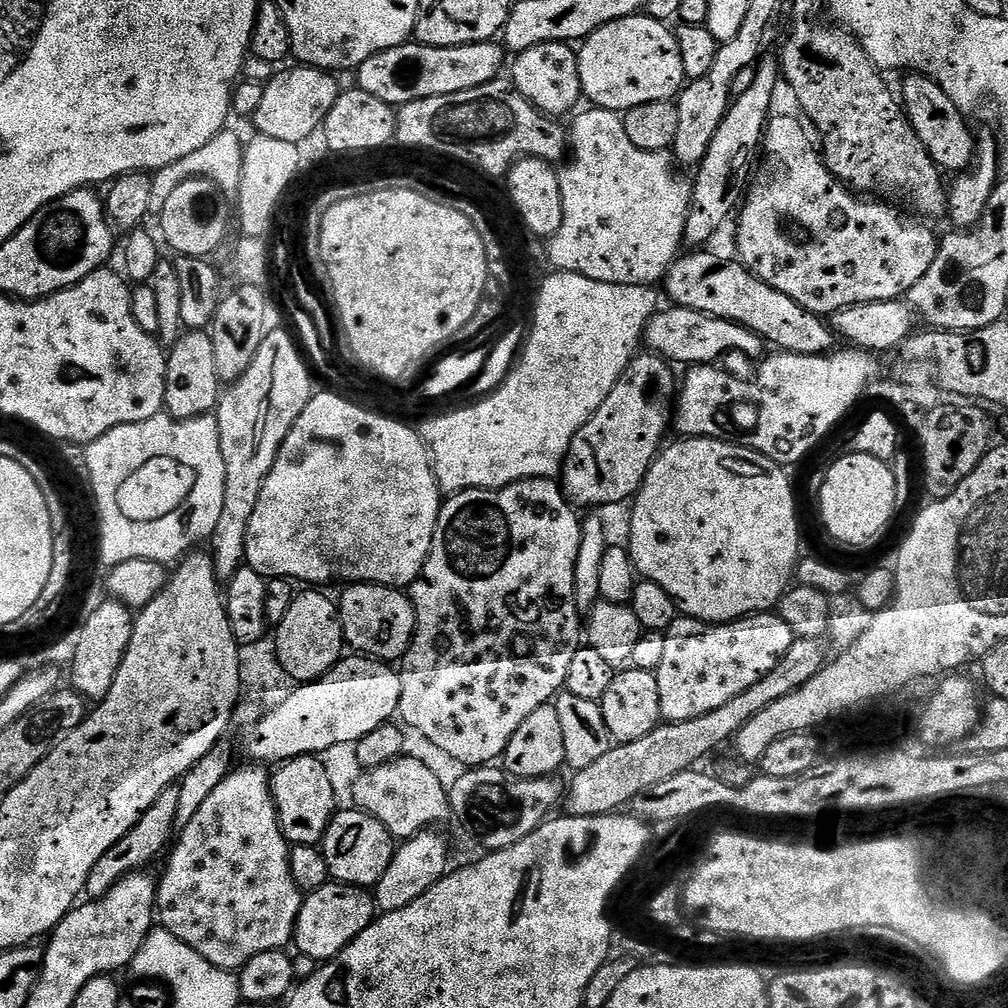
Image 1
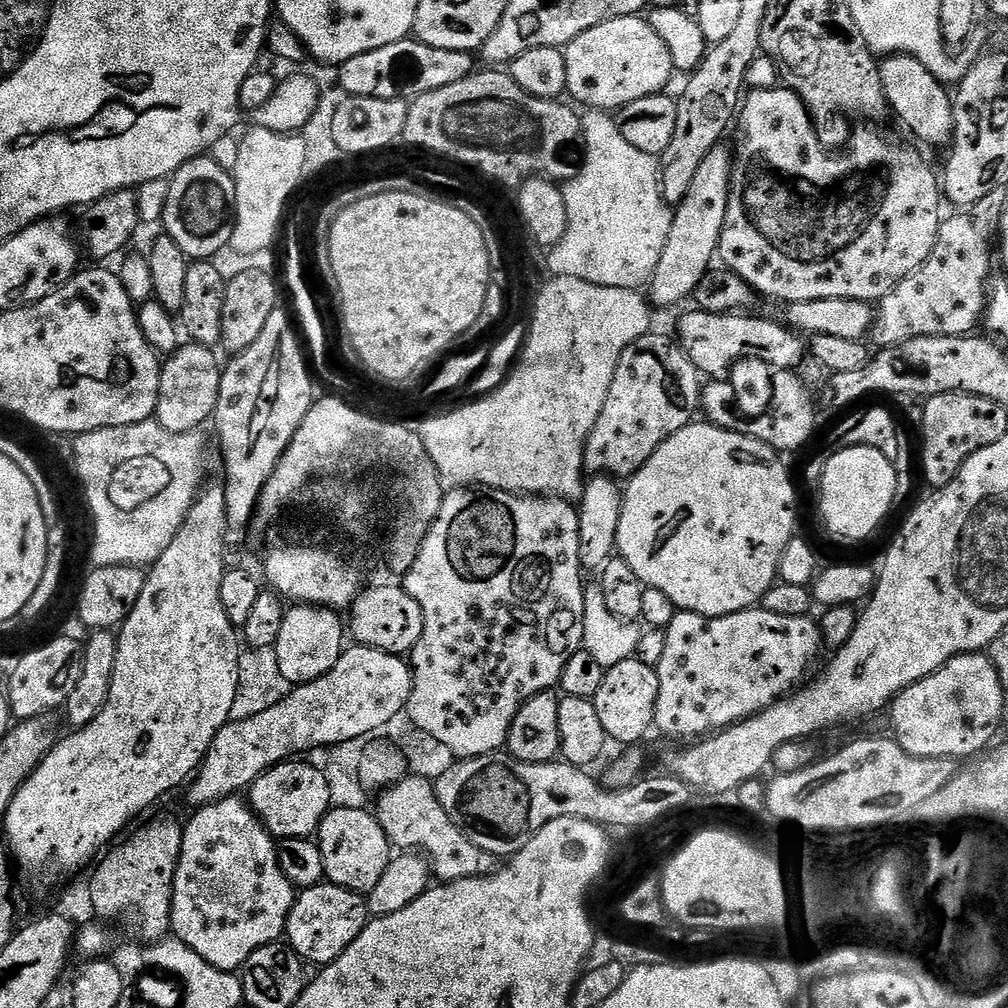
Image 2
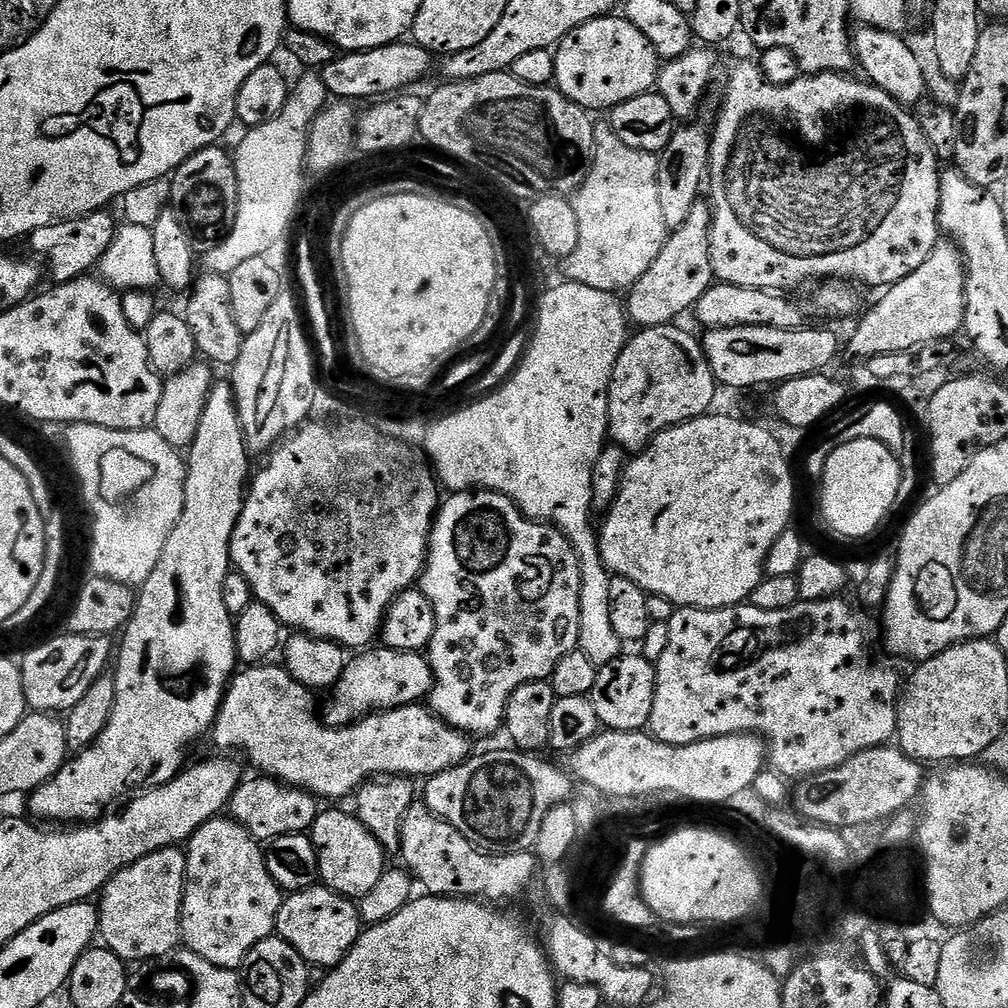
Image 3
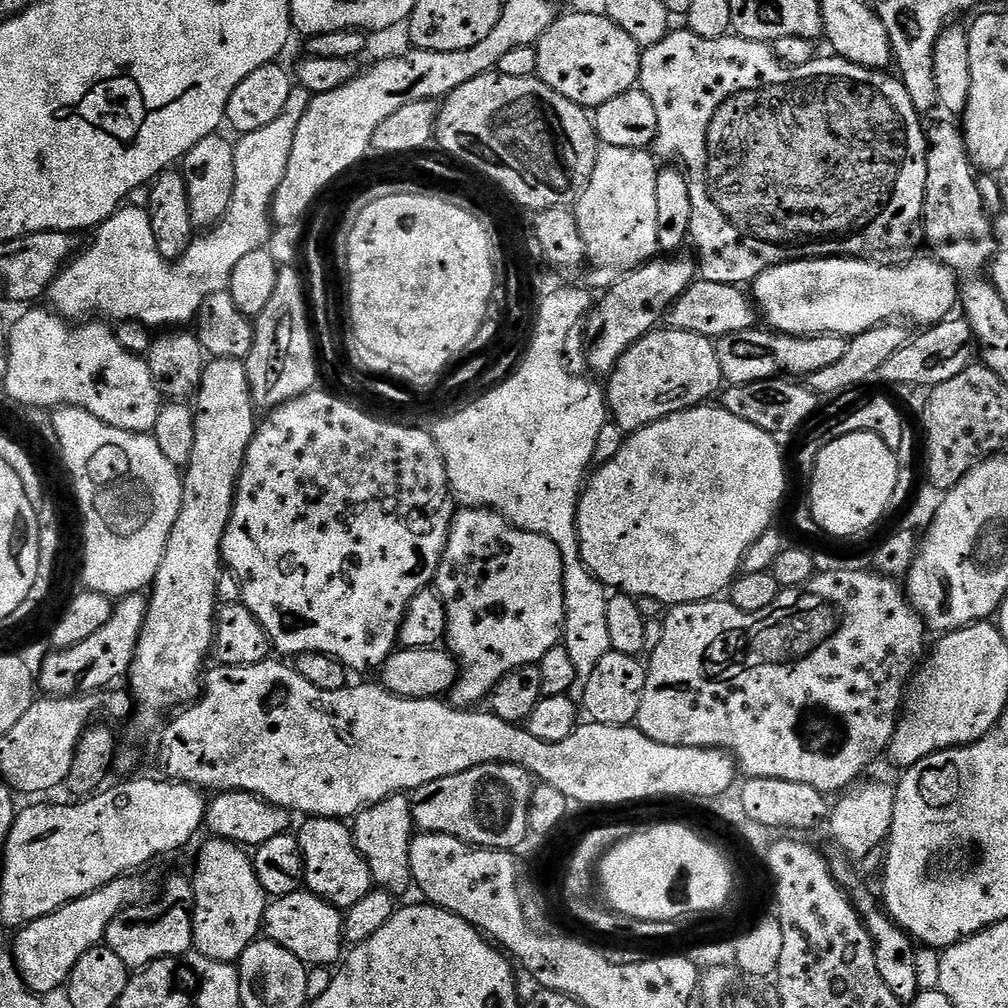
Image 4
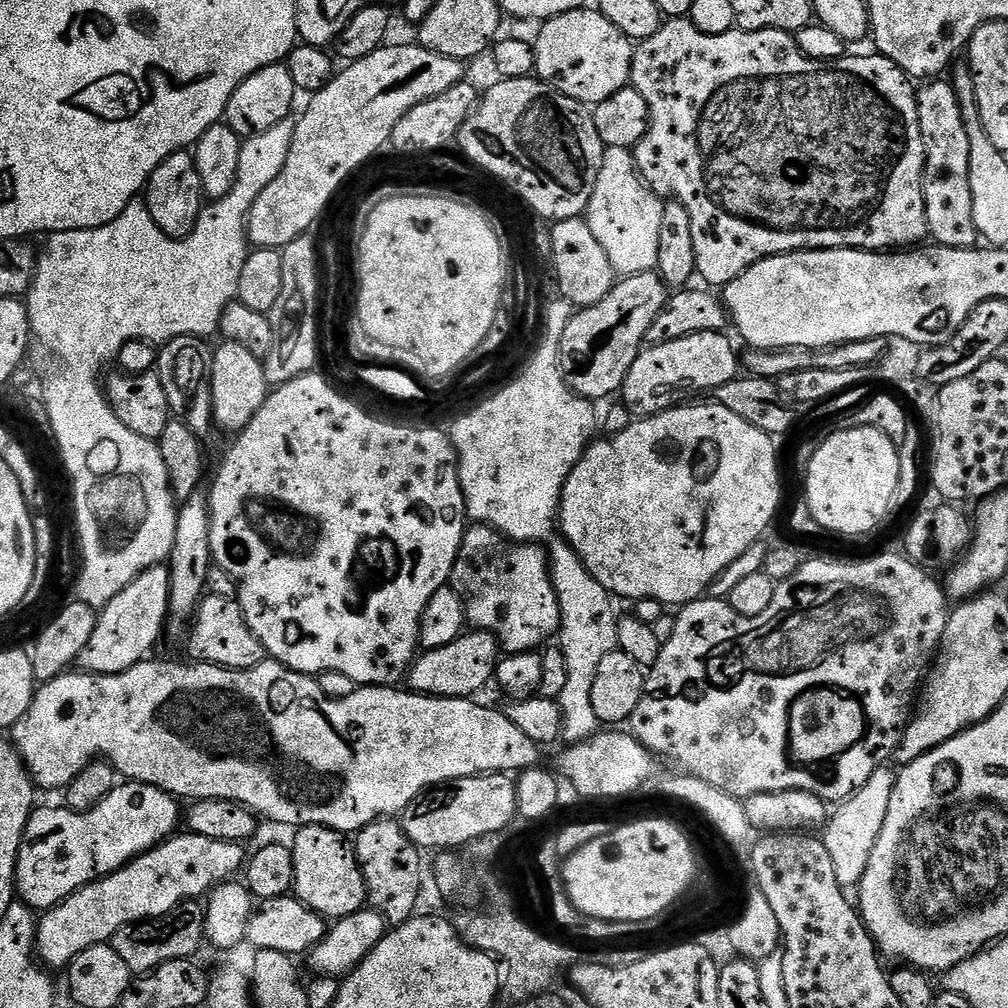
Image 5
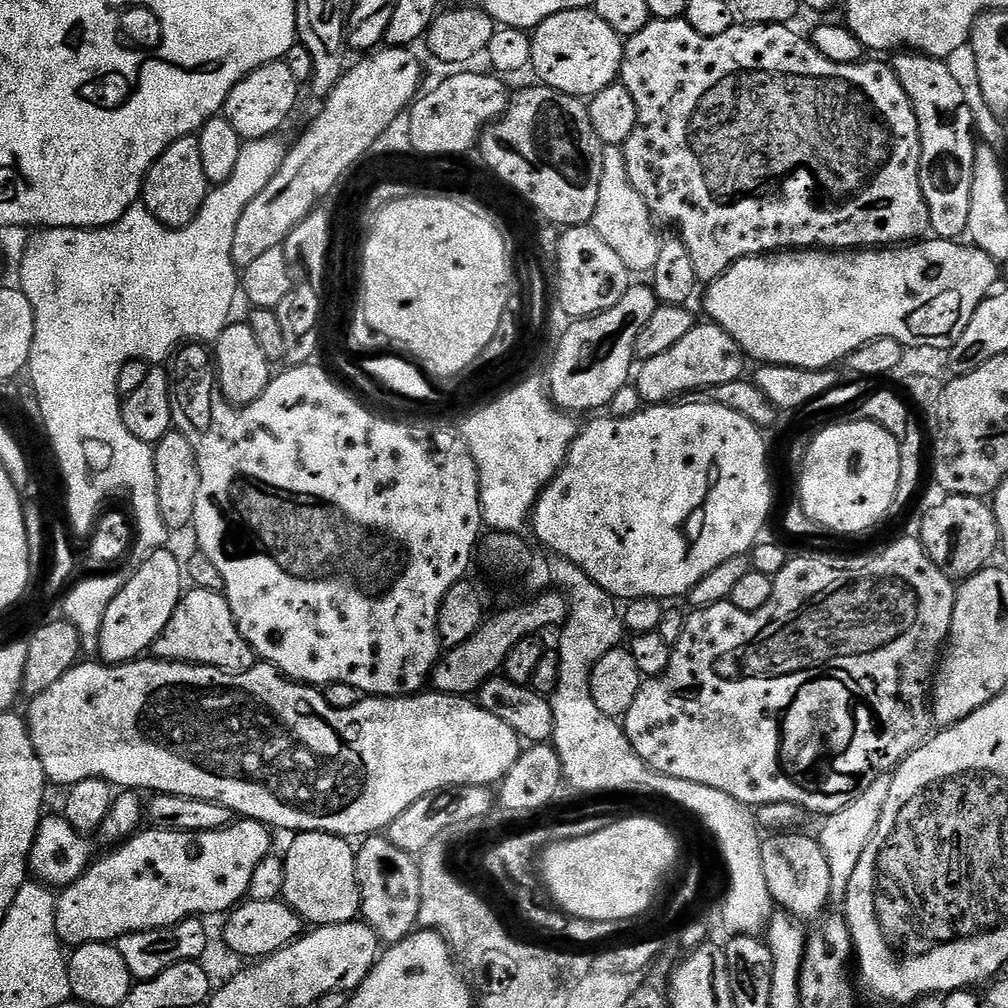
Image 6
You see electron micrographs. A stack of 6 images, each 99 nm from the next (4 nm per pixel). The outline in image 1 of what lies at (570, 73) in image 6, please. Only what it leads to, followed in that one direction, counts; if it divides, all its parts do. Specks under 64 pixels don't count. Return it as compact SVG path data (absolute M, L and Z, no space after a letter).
M647 14L627 16L591 32L578 48L578 74L583 99L589 105L621 114L646 102L672 100L686 83L675 31Z

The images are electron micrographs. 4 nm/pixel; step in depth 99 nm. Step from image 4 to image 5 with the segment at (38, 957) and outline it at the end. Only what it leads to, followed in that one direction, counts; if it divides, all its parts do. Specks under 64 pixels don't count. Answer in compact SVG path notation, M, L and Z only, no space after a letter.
M173 835L158 847L144 852L112 875L93 880L56 908L47 909L38 920L36 951L39 959L49 969L67 969L82 950L109 943L112 936L126 926L157 919L182 903L207 897L213 888L231 881L235 877L232 875L245 867L244 844L180 835Z

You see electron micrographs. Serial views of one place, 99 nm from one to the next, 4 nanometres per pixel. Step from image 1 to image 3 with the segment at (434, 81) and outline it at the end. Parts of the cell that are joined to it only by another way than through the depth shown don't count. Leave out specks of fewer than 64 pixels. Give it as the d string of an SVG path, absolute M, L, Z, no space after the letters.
M397 42L361 52L337 54L325 68L319 69L319 74L329 97L340 102L372 102L403 93L407 84L418 83L431 68L433 71L433 53L415 42Z

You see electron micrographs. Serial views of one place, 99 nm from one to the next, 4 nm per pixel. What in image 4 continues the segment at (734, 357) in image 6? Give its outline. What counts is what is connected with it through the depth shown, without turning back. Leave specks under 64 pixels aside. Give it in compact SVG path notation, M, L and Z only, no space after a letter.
M660 326L634 342L607 377L606 399L611 419L631 434L675 412L701 407L703 400L721 391L724 371L713 337Z

